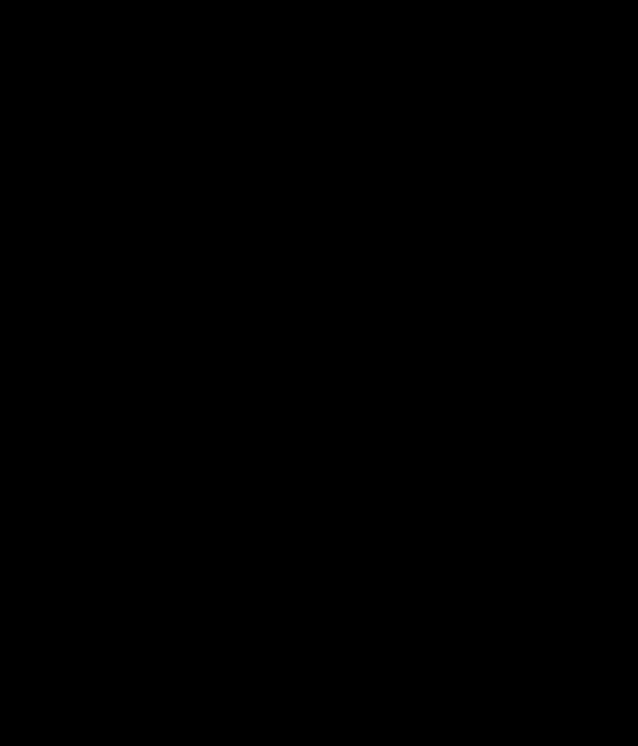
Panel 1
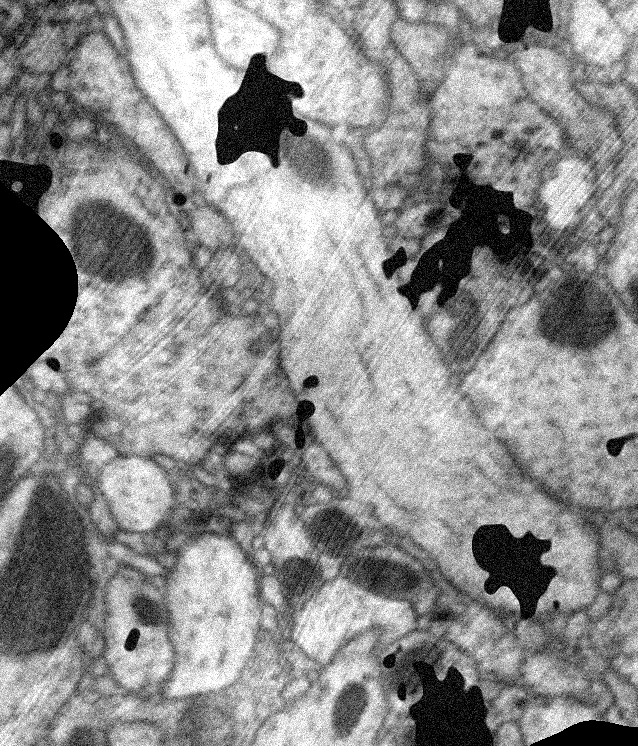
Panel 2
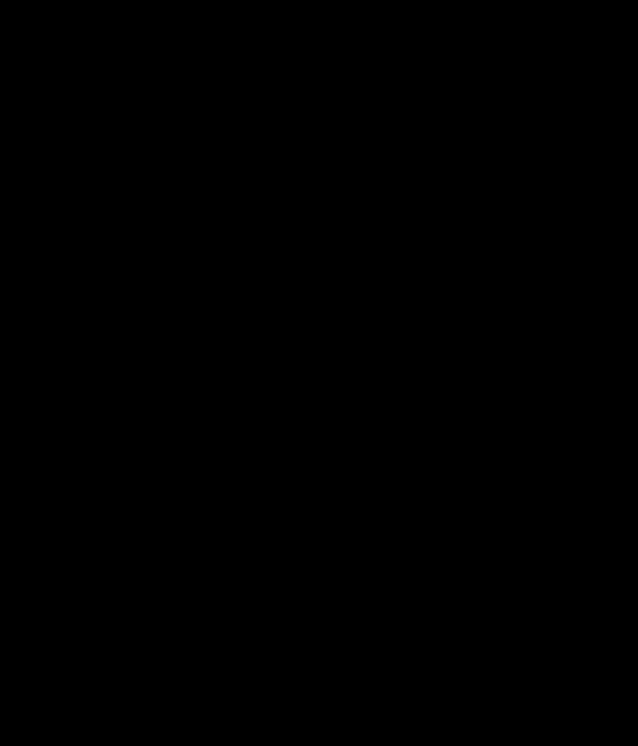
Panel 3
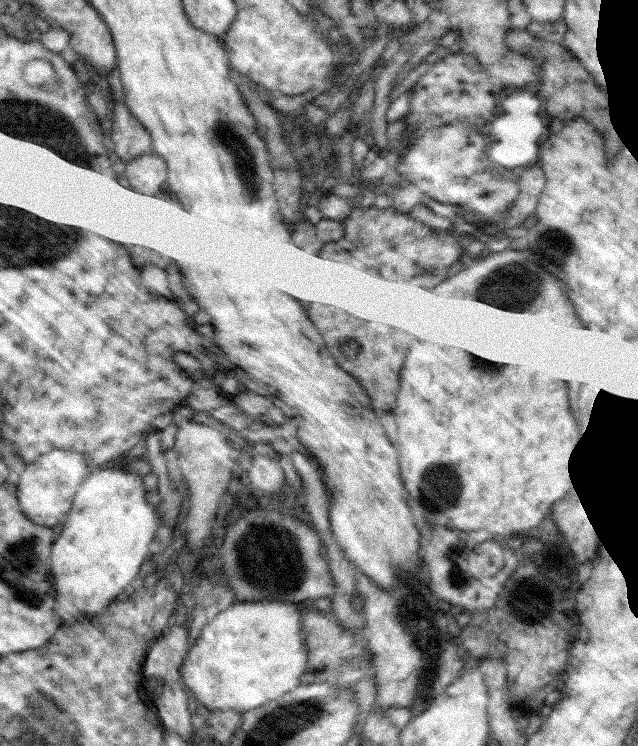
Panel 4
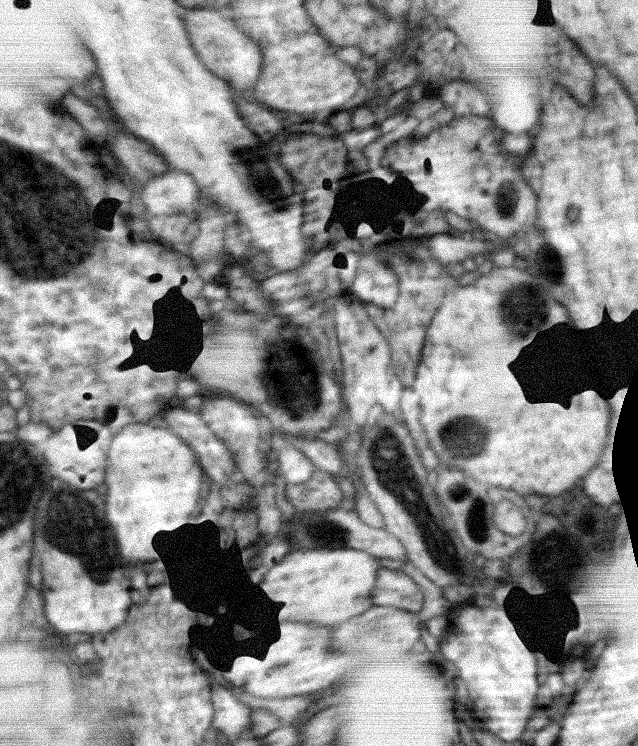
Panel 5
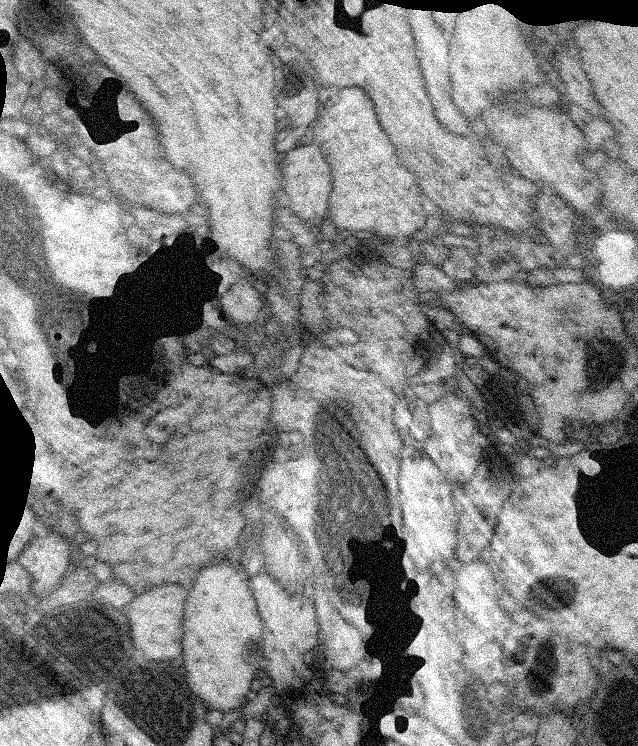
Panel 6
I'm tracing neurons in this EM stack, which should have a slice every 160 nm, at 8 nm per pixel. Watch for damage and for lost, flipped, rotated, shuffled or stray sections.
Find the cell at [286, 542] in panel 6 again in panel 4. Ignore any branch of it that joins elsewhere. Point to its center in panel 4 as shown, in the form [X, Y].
[204, 450]

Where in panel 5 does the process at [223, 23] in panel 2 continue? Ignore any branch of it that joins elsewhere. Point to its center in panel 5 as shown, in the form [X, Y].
[231, 55]

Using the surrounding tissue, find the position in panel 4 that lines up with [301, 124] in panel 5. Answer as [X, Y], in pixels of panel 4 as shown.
[273, 95]

